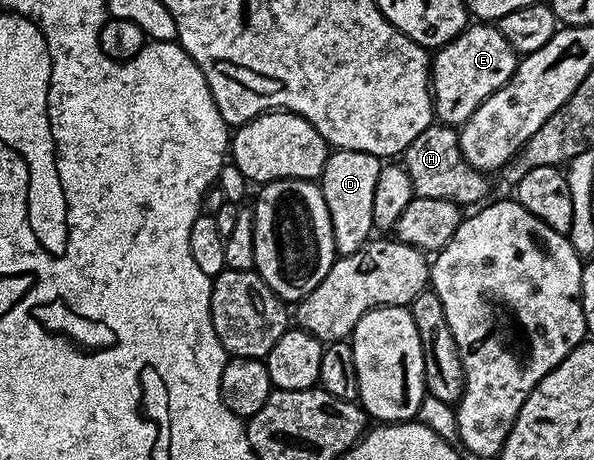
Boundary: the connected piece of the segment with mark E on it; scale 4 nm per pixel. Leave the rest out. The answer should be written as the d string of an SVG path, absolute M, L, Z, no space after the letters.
M495 25L477 26L481 27L466 27L445 46L436 48L431 59L433 114L446 125L467 122L481 102L491 97L491 93L498 91L513 76L519 62L518 52Z

